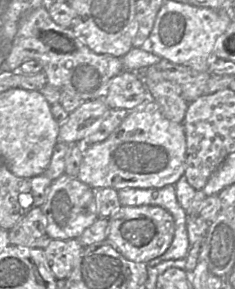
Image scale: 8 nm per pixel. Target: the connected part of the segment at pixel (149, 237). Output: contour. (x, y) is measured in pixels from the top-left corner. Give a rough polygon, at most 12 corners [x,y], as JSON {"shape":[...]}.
{"shape":[[154,205],[122,206],[107,239],[128,260],[162,255],[173,216]]}

